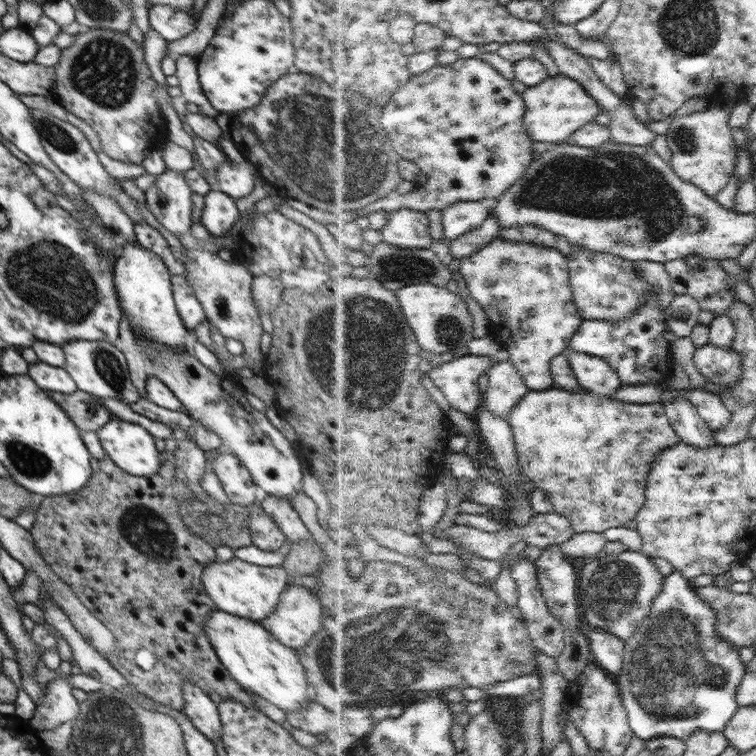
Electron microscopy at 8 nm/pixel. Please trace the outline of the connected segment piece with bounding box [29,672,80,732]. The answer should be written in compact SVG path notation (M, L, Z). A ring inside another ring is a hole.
M60 672L46 687L46 694L36 704L34 718L29 720L35 730L54 730L63 722L74 721L80 714L80 702L72 695L70 675Z

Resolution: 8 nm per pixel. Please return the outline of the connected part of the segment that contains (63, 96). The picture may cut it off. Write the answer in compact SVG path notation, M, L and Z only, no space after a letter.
M89 29L74 37L70 48L61 50L61 58L55 65L56 82L51 97L67 108L71 114L90 124L99 135L101 150L110 158L127 164L141 164L150 145L158 145L168 138L167 126L160 104L154 98L156 81L145 62L142 45L135 44L128 36L111 29Z

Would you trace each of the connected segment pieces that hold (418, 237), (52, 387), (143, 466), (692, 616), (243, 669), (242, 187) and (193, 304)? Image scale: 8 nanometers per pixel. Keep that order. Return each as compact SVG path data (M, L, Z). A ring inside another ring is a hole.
M421 210L392 212L392 220L383 231L384 241L402 248L430 248L435 241L430 215Z
M34 364L29 366L30 372L28 376L40 386L42 390L47 392L72 394L77 389L76 383L72 382L72 377L64 367L50 366L49 364Z
M112 418L97 430L98 439L109 457L119 468L131 476L153 478L162 473L160 451L154 445L154 437L143 426Z
M674 570L658 597L657 609L628 640L624 672L617 678L630 713L630 724L638 737L646 742L669 736L688 739L698 729L716 732L729 728L741 709L738 692L749 665L742 660L740 647L720 634L718 622L718 612L710 602L696 593L696 587L683 572Z
M216 610L204 629L220 662L231 677L248 692L264 698L285 712L296 712L311 702L309 682L302 665L301 650L288 647L272 636L261 623Z
M227 159L216 170L216 179L220 183L220 191L235 200L244 199L254 190L256 172L257 170L248 160L242 164L236 164L236 162Z
M171 273L170 276L173 298L178 314L180 314L182 322L184 322L184 326L190 330L193 340L195 340L194 328L200 326L200 322L206 319L202 303L198 301L198 297L196 297L196 293L190 287L186 277Z

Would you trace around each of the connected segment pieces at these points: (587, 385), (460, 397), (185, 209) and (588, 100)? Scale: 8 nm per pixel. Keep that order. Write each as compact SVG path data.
M574 348L568 350L568 355L574 372L586 391L610 399L620 392L623 385L626 385L622 384L620 371L614 369L610 361L605 358L578 352Z
M466 353L450 357L429 375L453 408L468 415L479 414L486 396L480 390L480 378L489 374L494 364L491 357Z
M166 168L158 175L155 187L145 192L150 212L172 234L186 234L192 225L192 189L183 173Z
M566 74L551 76L538 86L528 87L524 95L528 106L525 128L534 140L549 145L569 142L584 126L596 121L600 112L605 112L584 84Z

